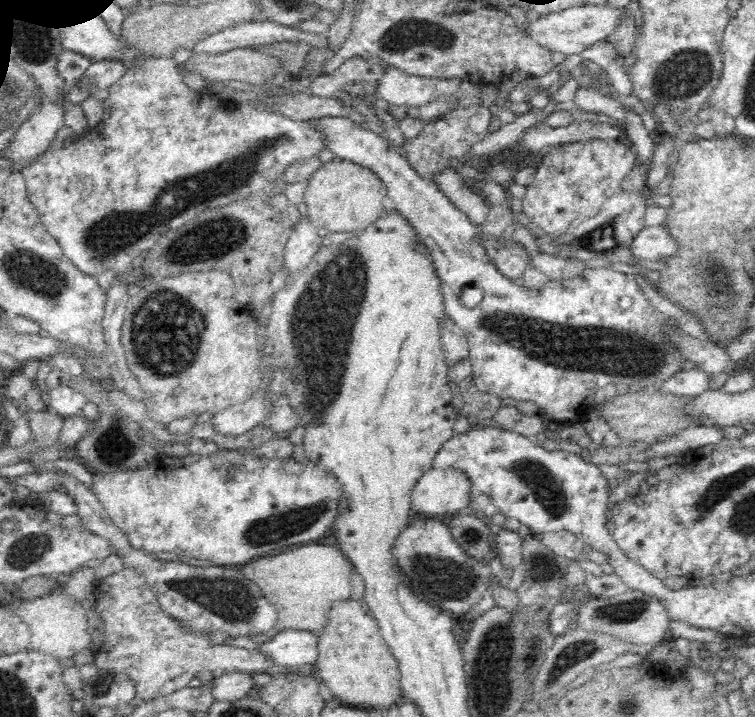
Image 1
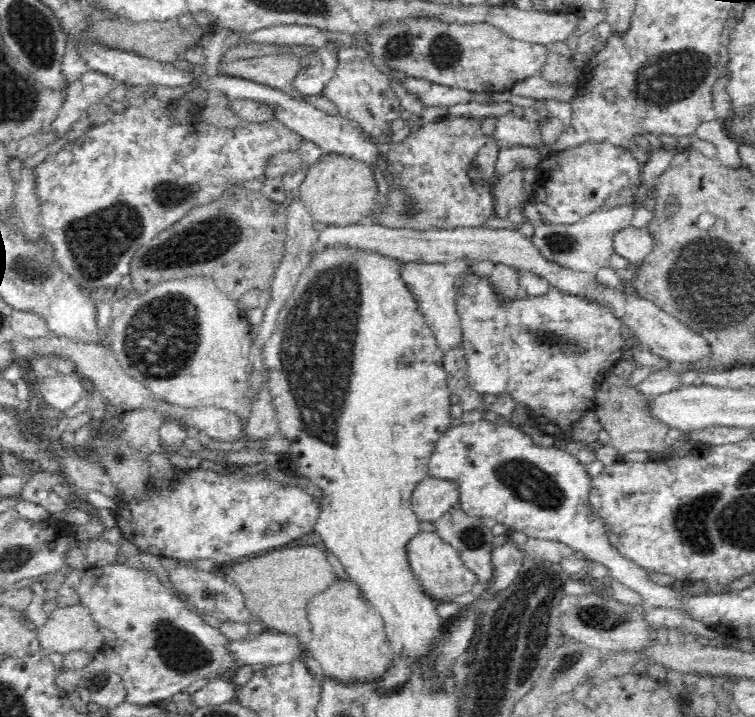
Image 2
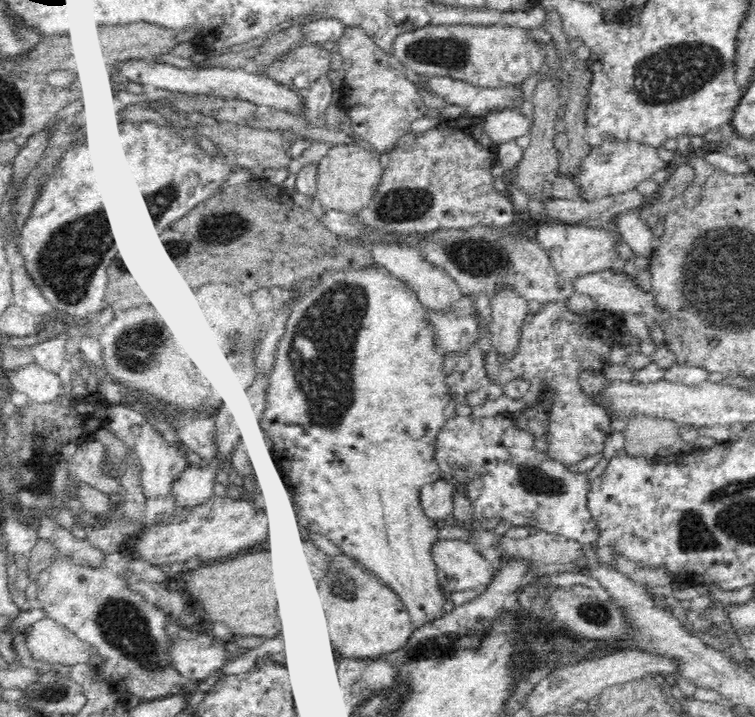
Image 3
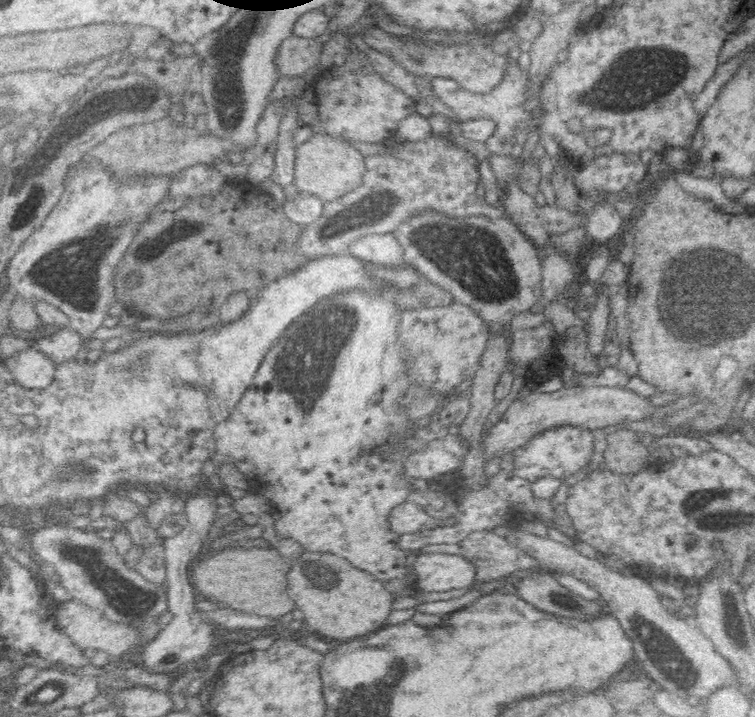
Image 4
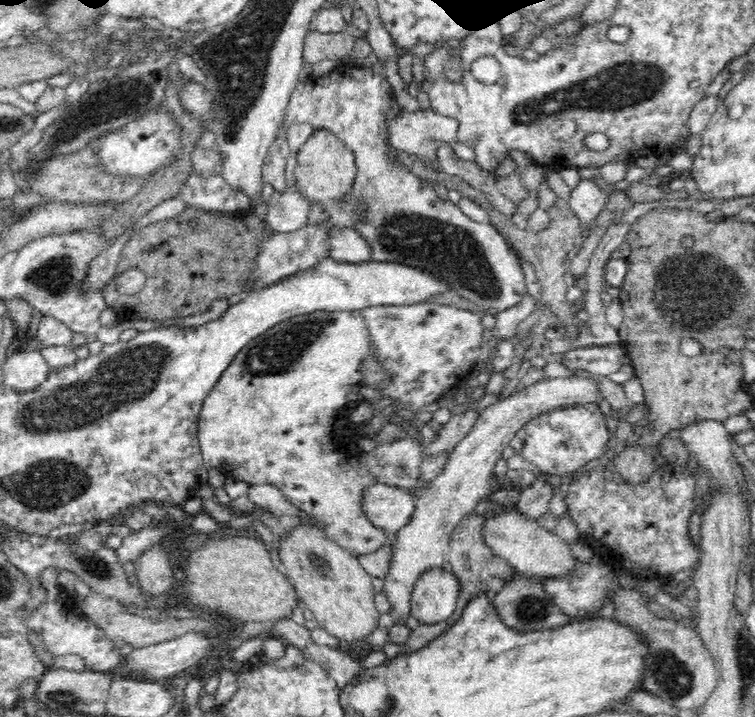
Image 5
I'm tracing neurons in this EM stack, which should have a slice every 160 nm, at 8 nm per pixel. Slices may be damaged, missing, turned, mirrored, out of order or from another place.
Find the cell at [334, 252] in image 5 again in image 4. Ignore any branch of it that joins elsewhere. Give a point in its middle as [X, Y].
[386, 250]

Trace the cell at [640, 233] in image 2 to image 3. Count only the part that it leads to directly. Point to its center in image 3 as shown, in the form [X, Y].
[635, 233]

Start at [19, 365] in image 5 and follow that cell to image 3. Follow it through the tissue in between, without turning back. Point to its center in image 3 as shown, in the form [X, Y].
[40, 386]

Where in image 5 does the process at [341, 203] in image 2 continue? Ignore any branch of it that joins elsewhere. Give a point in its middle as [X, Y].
[324, 168]

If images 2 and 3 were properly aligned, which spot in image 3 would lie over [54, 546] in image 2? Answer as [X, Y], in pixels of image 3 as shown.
[32, 554]

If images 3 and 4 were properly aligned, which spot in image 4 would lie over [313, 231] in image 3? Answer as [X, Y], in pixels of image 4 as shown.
[300, 226]

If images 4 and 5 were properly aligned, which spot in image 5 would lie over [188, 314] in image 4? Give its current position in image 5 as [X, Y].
[176, 317]

